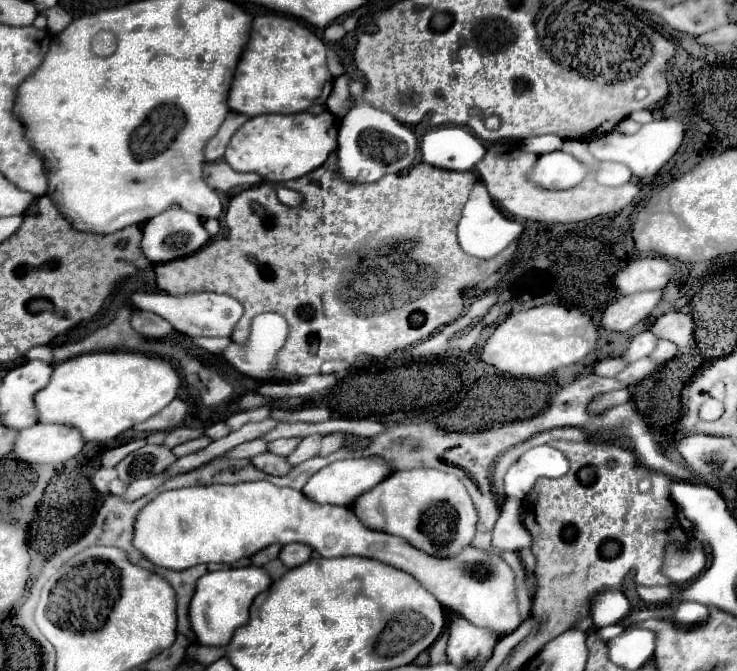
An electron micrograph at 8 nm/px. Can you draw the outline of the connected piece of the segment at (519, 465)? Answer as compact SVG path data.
M540 445L526 451L504 475L504 493L510 497L524 497L540 475L562 477L568 471L568 457L550 447Z

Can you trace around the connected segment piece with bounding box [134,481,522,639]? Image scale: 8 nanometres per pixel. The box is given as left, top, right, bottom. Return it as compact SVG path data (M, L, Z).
M270 481L196 485L164 491L138 513L134 525L134 547L154 565L176 571L200 563L232 565L272 543L288 545L294 541L310 545L322 557L360 555L402 569L416 577L444 609L462 615L476 627L492 629L496 639L510 635L522 623L516 575L500 555L468 545L454 557L434 557L396 535L364 527L350 507L312 503L312 499L304 499L302 491L276 487Z

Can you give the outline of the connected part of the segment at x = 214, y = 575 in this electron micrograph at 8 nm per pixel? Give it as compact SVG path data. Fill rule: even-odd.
M238 567L238 569L220 569L206 573L196 583L196 593L190 603L190 623L198 635L200 645L224 645L230 641L234 629L242 627L248 621L248 609L260 591L270 587L272 579L262 567Z

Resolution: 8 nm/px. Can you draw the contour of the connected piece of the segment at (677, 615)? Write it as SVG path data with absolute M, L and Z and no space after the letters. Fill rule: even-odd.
M680 601L674 609L672 621L680 625L698 625L708 619L708 607L696 601Z

